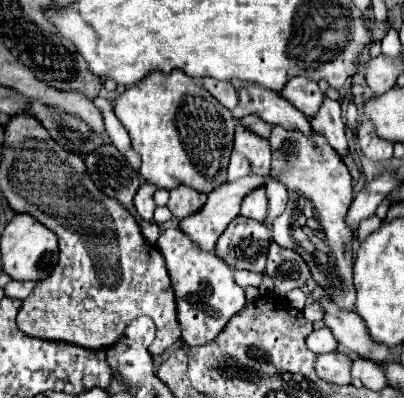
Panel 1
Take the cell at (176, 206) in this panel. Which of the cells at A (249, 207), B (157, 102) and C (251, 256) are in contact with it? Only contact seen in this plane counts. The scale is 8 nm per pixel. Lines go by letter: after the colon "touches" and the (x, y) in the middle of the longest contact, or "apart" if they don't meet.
A: apart
B: touches (190, 187)
C: apart

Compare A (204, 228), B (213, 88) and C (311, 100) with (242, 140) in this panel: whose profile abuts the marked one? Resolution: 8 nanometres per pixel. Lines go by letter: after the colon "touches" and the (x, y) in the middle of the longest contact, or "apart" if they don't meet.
A: touches (259, 175)
B: apart
C: apart

